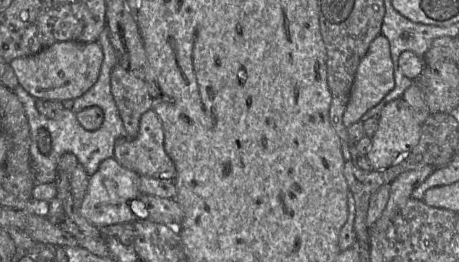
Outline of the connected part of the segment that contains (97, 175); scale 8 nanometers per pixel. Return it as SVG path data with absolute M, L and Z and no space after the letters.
M114 157L105 159L89 178L86 194L79 205L80 215L98 228L133 223L137 218L132 211L131 201L141 195L139 181L139 174L120 165Z

